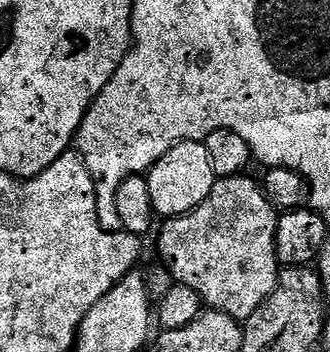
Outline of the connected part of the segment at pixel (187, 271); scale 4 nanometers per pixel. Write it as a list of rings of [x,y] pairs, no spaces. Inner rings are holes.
[[[243,173],[241,175],[233,175],[227,179],[215,178],[214,188],[212,193],[208,193],[208,197],[204,202],[194,211],[189,211],[186,215],[181,215],[175,219],[167,219],[161,224],[160,230],[157,232],[158,235],[158,255],[160,258],[161,266],[166,267],[172,273],[175,283],[183,283],[188,285],[188,289],[192,289],[202,298],[203,304],[209,310],[219,311],[225,315],[230,315],[232,318],[245,321],[252,317],[252,313],[256,313],[256,309],[260,309],[266,304],[270,294],[276,289],[278,284],[278,277],[280,274],[280,264],[278,262],[278,249],[276,243],[276,233],[278,229],[278,217],[279,212],[266,200],[266,193],[262,190],[262,184],[257,178],[249,179],[249,174]]]

